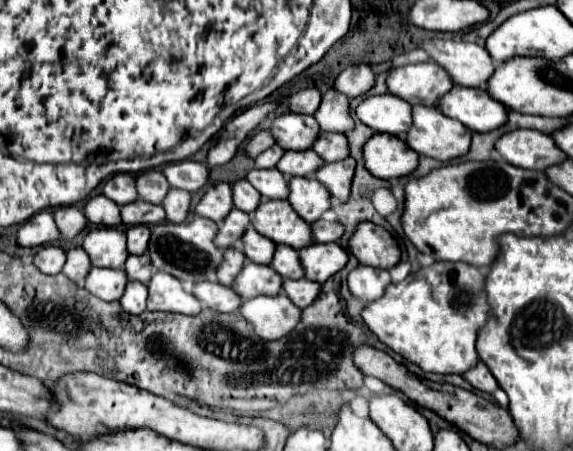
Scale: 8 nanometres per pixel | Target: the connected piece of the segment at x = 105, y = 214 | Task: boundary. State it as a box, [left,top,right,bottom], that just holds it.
[83,196,119,226]

